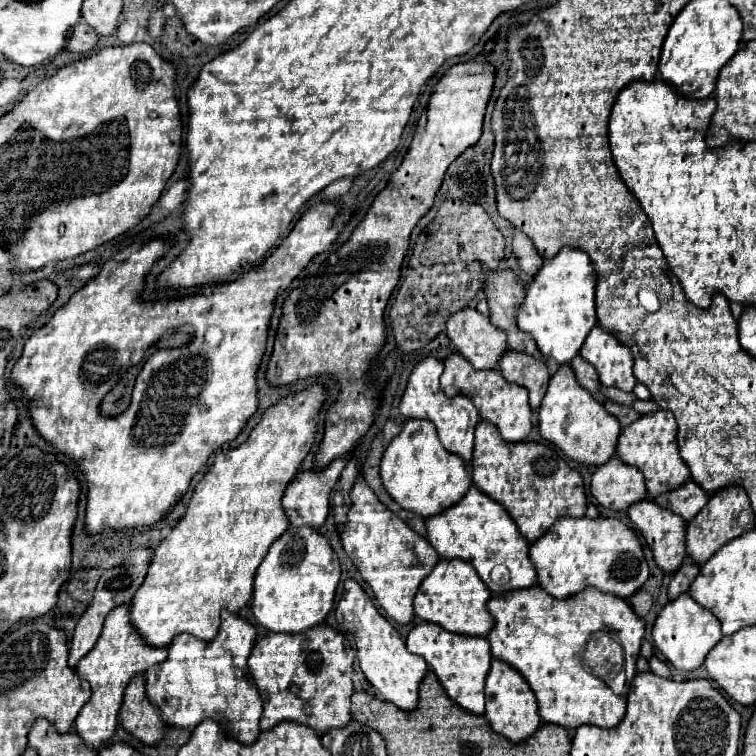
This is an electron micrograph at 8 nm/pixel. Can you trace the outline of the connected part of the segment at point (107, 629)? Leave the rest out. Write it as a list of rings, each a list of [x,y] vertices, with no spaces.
[[[123,604],[115,608],[103,626],[103,632],[95,644],[95,648],[77,664],[77,674],[91,684],[91,698],[81,708],[77,720],[75,720],[75,734],[83,740],[83,744],[91,750],[99,750],[101,744],[105,746],[117,728],[117,714],[123,702],[123,692],[129,684],[129,680],[135,674],[147,672],[151,666],[161,664],[167,658],[167,648],[151,648],[143,644],[143,640],[135,634],[135,630],[129,624],[127,606]]]

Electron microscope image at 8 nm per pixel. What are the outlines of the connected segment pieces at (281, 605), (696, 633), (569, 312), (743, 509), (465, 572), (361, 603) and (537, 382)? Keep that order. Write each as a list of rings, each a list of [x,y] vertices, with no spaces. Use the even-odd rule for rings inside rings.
[[[289,528],[279,540],[273,542],[255,574],[251,610],[257,624],[269,632],[289,634],[319,626],[333,608],[339,574],[339,560],[327,538],[313,528]]]
[[[689,594],[677,596],[675,600],[669,600],[653,626],[653,642],[659,648],[659,652],[679,670],[695,670],[703,664],[707,652],[723,638],[721,632],[721,624],[719,620],[707,612],[707,608],[703,608],[701,604],[695,604],[695,600],[691,600]]]
[[[565,246],[555,258],[543,262],[541,270],[527,286],[523,304],[517,308],[517,324],[523,332],[529,332],[535,338],[543,358],[563,364],[579,354],[589,330],[597,324],[595,276],[591,260],[583,250]]]
[[[733,484],[733,486],[721,488],[719,492],[711,494],[709,502],[701,508],[699,516],[695,516],[695,520],[687,522],[687,554],[697,564],[703,564],[725,542],[749,532],[751,528],[755,528],[755,514],[751,510],[751,504],[749,504],[749,498],[745,494],[743,486]]]
[[[439,560],[431,574],[419,586],[419,592],[413,600],[413,610],[421,620],[441,624],[449,632],[467,634],[467,636],[485,636],[491,626],[491,614],[485,604],[491,598],[491,590],[479,580],[475,568],[465,560]]]
[[[345,580],[345,594],[337,604],[335,616],[347,634],[353,636],[357,646],[357,656],[365,678],[377,690],[377,696],[393,702],[401,710],[413,710],[417,706],[417,690],[427,674],[427,662],[411,654],[405,646],[405,640],[399,636],[397,628],[391,626],[375,608],[375,602],[363,592],[363,588],[355,580]]]
[[[507,348],[507,352],[503,352],[499,360],[499,370],[509,382],[521,384],[529,390],[529,404],[533,410],[537,410],[549,382],[547,366],[531,354]]]

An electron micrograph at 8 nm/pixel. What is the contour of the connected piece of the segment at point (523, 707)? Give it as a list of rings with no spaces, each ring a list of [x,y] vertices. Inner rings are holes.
[[[501,660],[491,662],[491,670],[489,670],[489,676],[485,682],[485,700],[487,700],[485,718],[489,720],[491,728],[511,742],[521,742],[521,740],[529,738],[541,724],[541,718],[537,712],[537,700],[529,688],[529,684],[525,682],[525,678],[519,672],[515,672],[515,668],[511,668],[509,664],[505,664]]]

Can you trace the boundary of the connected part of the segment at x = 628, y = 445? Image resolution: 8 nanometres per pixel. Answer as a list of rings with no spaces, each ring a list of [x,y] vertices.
[[[657,410],[653,414],[645,414],[639,420],[635,420],[635,424],[629,424],[627,428],[623,428],[619,434],[617,456],[625,464],[637,466],[643,472],[649,496],[669,492],[691,478],[687,464],[679,456],[675,434],[677,434],[677,422],[675,422],[673,412],[669,412],[669,410],[667,412]]]

